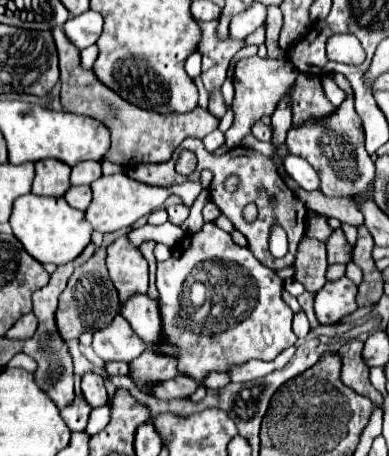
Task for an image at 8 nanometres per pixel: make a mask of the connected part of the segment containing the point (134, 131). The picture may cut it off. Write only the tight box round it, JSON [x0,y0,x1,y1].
[51,27,219,169]

